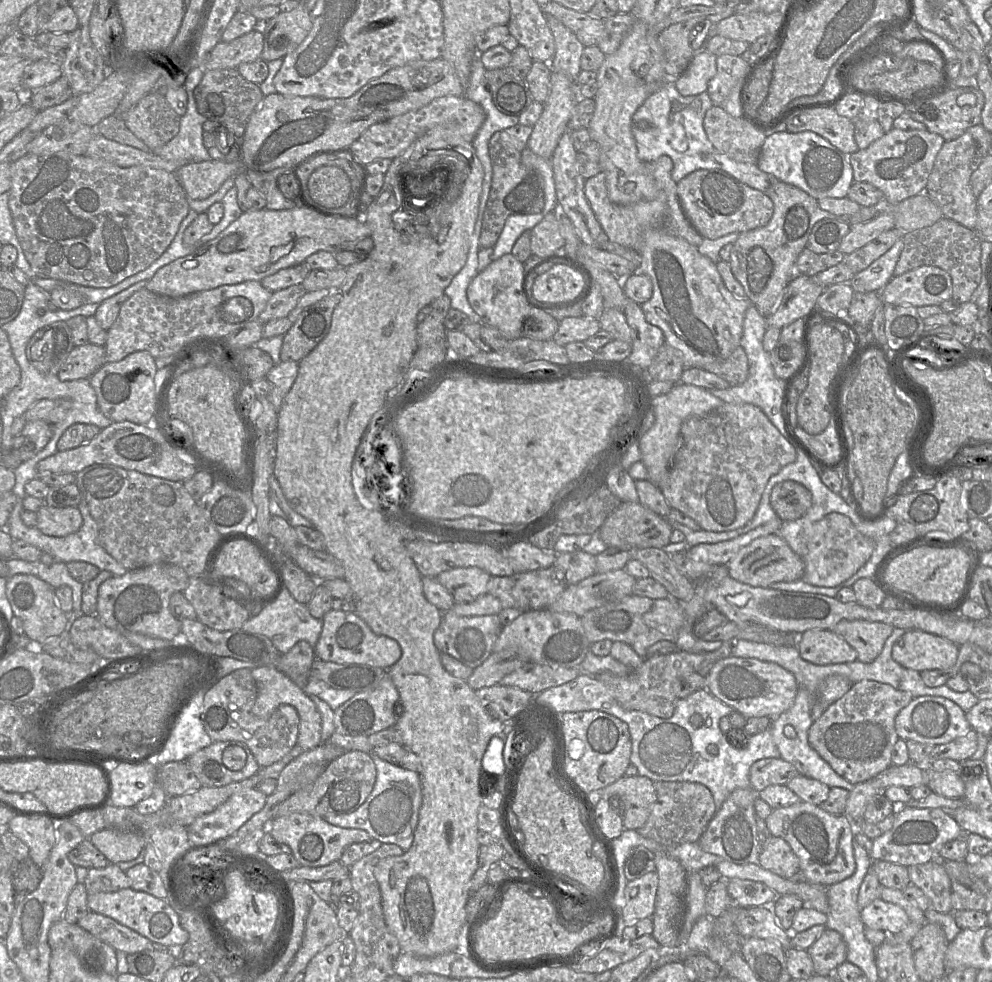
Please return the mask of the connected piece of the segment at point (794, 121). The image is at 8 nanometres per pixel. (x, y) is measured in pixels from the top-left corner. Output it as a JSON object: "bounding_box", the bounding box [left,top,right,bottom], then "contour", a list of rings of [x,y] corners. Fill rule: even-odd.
{"bounding_box":[785,108,859,154],"contour":[[[834,108],[798,111],[792,114],[785,123],[788,132],[814,132],[844,154],[852,154],[859,150],[854,139],[854,121],[838,115]]]}

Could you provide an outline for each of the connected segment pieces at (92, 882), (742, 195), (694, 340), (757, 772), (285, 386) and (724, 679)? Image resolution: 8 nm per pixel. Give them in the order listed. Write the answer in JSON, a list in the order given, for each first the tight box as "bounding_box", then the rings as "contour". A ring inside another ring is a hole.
[{"bounding_box":[83,863,130,894],"contour":[[[110,863],[105,868],[88,869],[83,884],[87,894],[95,894],[129,888],[130,880],[117,864]]]},{"bounding_box":[677,169,774,239],"contour":[[[722,169],[691,172],[677,183],[677,194],[690,223],[706,239],[766,226],[774,212],[773,201],[765,192],[751,188]]]},{"bounding_box":[640,224,751,369],"contour":[[[667,224],[652,225],[642,234],[640,271],[652,281],[653,294],[641,307],[647,322],[659,327],[666,342],[683,354],[684,369],[699,367],[727,359],[740,345],[745,313],[751,304],[748,298],[736,297],[725,286],[716,263],[702,255],[698,247],[675,235]]]},{"bounding_box":[750,758,799,793],"contour":[[[764,758],[754,762],[750,768],[751,787],[759,793],[770,785],[786,785],[799,773],[786,760],[780,758]]]},{"bounding_box":[266,362,299,414],"contour":[[[280,362],[275,364],[267,373],[266,379],[270,384],[270,393],[266,396],[277,414],[282,401],[291,389],[297,374],[299,362]]]},{"bounding_box":[706,656,798,719],"contour":[[[730,656],[717,661],[706,675],[706,689],[746,719],[769,717],[774,719],[787,711],[794,703],[798,692],[795,676],[774,662],[756,658]]]}]

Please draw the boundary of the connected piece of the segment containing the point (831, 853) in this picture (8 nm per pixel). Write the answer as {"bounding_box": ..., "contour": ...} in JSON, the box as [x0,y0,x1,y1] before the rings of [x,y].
{"bounding_box":[765,801,856,886],"contour":[[[801,801],[773,809],[765,823],[772,836],[783,838],[790,845],[799,859],[800,871],[809,883],[829,886],[845,880],[855,872],[853,840],[856,827],[846,815],[833,815],[818,805]]]}

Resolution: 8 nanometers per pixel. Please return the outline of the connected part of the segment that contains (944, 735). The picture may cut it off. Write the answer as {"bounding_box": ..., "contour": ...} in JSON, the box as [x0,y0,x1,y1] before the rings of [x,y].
{"bounding_box":[895,695,972,746],"contour":[[[922,695],[913,698],[895,717],[895,730],[899,738],[936,746],[964,736],[972,729],[966,712],[952,700],[942,696]]]}

